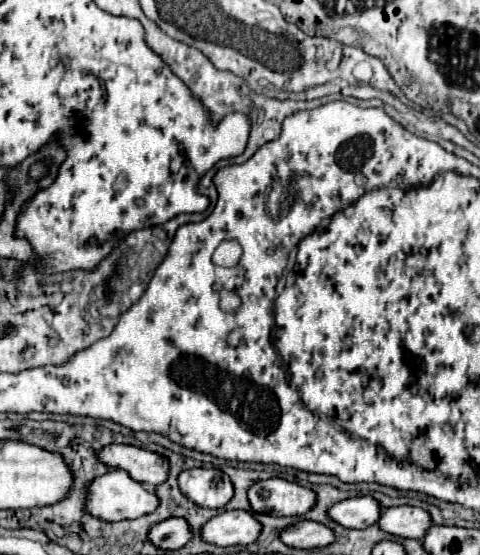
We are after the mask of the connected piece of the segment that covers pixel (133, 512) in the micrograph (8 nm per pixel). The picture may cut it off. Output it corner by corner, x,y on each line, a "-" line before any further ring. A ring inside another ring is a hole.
121,468
109,470
105,476
95,478
93,484
89,486
87,510
93,516
97,516
101,520
107,520
107,522
117,522
117,520
127,520
127,518
139,518
139,516
155,512
157,506
159,506
159,498
155,496
155,490
145,488
137,480
131,480
131,476
127,476
127,472
123,472

